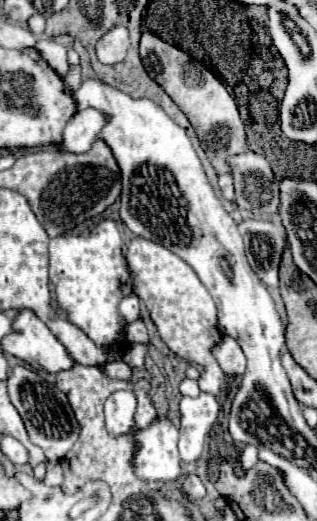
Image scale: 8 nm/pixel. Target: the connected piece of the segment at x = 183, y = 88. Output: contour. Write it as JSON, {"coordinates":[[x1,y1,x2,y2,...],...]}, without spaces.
{"coordinates":[[150,31,142,33,140,39,140,59,148,71,148,75,168,93,168,97,182,109,182,113,188,117,192,127,196,129,196,135,200,139,202,149,206,151,217,174,230,173,228,156,230,154,246,151,246,133,244,123,238,115,238,107,234,97,226,91,226,87,208,71,200,67,194,67,188,53,180,51,178,47,172,47,152,35]]}

